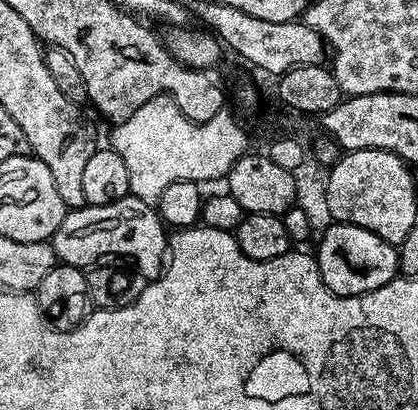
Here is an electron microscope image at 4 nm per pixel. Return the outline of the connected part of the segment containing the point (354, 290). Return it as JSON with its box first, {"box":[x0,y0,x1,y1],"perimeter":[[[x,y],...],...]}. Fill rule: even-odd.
{"box":[315,221,398,295],"perimeter":[[[334,221],[320,232],[319,239],[321,244],[315,250],[317,268],[333,295],[371,293],[398,278],[397,247],[367,229]]]}

